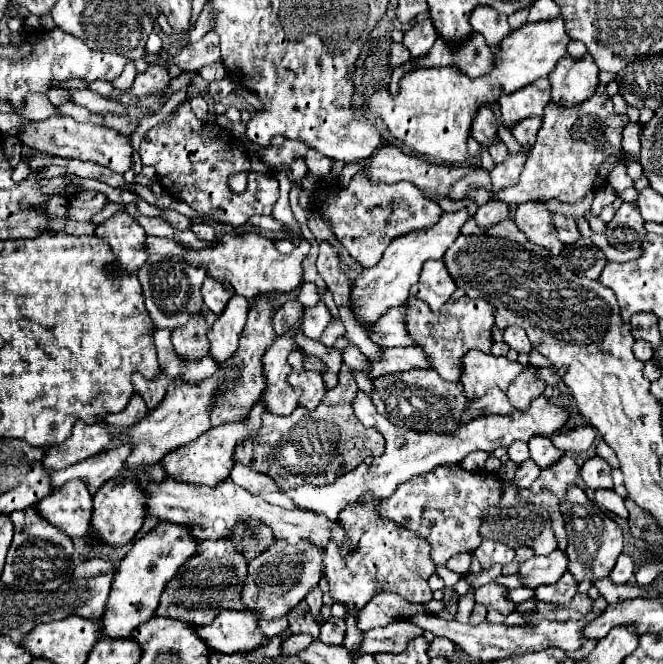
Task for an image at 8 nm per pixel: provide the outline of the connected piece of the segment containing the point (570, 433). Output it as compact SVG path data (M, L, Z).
M583 423L579 427L573 427L573 429L553 435L551 443L555 447L559 447L563 453L583 453L595 445L595 439L597 439L595 429L587 423Z

